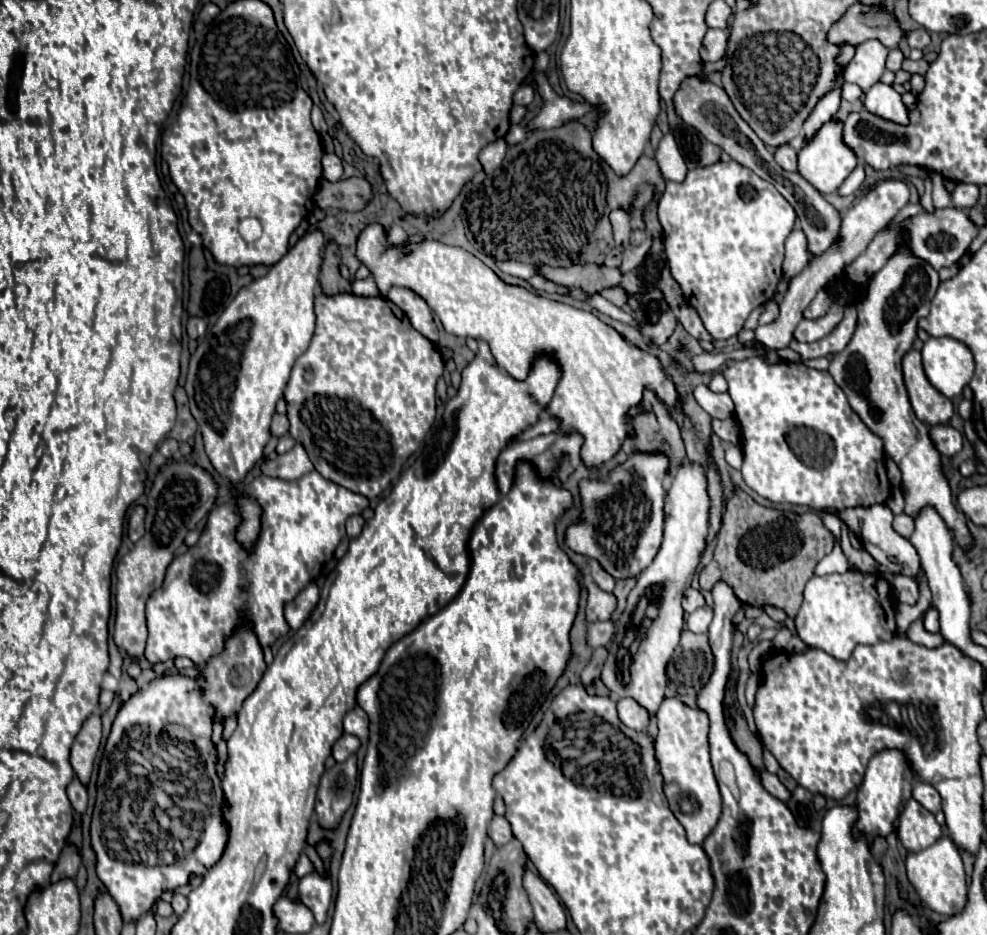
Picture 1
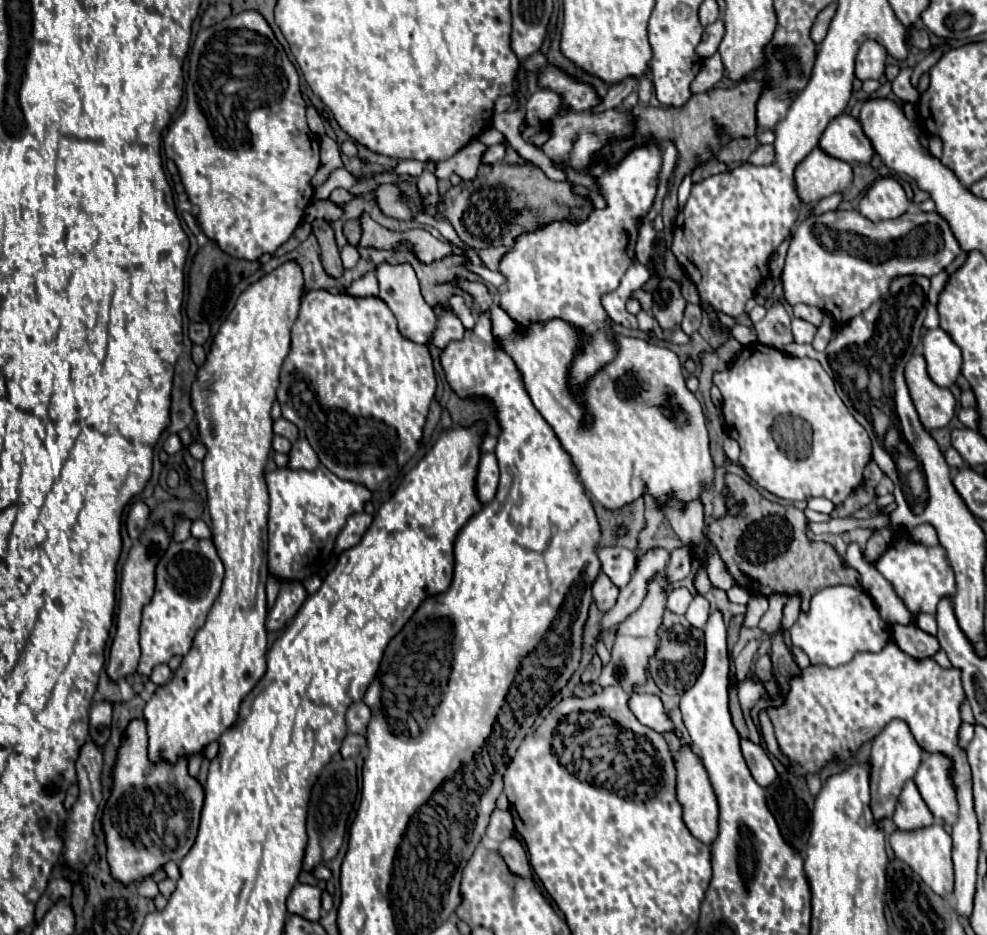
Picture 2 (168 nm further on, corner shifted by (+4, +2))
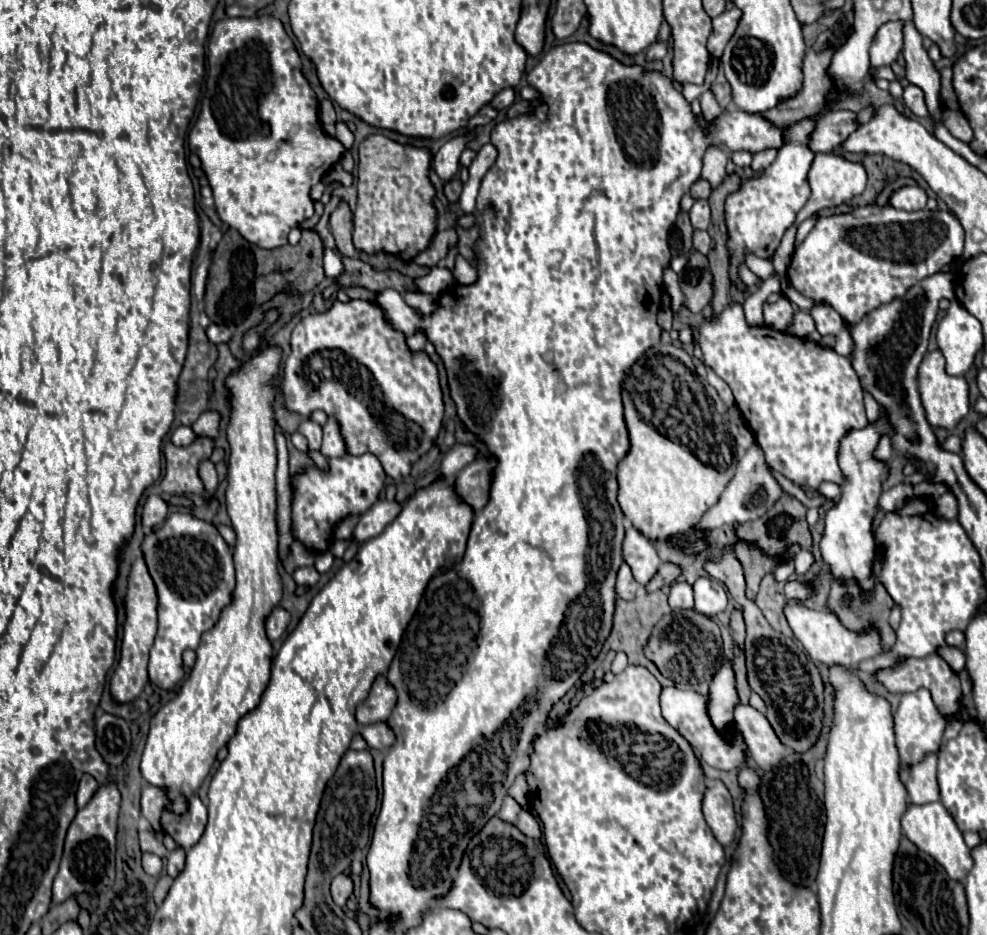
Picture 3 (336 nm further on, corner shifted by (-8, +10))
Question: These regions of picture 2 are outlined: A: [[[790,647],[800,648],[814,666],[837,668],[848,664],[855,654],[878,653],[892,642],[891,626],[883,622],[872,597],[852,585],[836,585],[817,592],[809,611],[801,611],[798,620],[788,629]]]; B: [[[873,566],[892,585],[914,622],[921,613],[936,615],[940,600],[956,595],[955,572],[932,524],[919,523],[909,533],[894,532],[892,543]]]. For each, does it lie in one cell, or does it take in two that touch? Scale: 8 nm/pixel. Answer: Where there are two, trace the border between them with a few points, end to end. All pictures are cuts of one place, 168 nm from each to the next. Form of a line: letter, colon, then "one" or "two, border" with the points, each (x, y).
A: one
B: two, border (909, 533), (916, 541), (926, 545), (938, 543)

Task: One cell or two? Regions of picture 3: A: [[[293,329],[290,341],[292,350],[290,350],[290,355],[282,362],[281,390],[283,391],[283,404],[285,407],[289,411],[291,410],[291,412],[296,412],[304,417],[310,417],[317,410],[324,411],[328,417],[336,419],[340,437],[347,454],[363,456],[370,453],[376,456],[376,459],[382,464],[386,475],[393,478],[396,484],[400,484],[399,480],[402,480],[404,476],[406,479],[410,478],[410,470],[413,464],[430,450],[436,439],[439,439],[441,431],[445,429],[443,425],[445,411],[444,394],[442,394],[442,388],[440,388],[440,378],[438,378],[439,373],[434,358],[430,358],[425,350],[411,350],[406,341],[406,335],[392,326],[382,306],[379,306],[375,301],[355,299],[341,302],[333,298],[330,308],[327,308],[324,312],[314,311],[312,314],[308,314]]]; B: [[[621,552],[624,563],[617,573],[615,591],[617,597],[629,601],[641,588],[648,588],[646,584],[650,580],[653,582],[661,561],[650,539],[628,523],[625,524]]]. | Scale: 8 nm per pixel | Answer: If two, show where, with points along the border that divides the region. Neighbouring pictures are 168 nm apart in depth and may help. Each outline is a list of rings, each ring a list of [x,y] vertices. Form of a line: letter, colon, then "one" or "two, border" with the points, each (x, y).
A: one
B: two, border (624, 563), (630, 569), (633, 579), (640, 588)

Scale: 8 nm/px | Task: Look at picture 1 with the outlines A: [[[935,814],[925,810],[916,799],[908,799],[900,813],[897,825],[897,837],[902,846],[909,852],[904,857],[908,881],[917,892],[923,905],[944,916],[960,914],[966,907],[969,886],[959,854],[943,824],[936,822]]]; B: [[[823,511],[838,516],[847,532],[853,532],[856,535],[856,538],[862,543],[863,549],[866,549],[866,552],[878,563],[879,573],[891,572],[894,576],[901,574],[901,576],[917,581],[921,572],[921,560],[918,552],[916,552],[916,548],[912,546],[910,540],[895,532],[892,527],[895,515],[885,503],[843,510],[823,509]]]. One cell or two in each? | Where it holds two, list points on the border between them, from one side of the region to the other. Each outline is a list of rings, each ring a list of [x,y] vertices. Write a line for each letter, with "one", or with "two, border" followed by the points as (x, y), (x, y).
A: two, border (945, 833), (923, 849), (909, 853)
B: one

